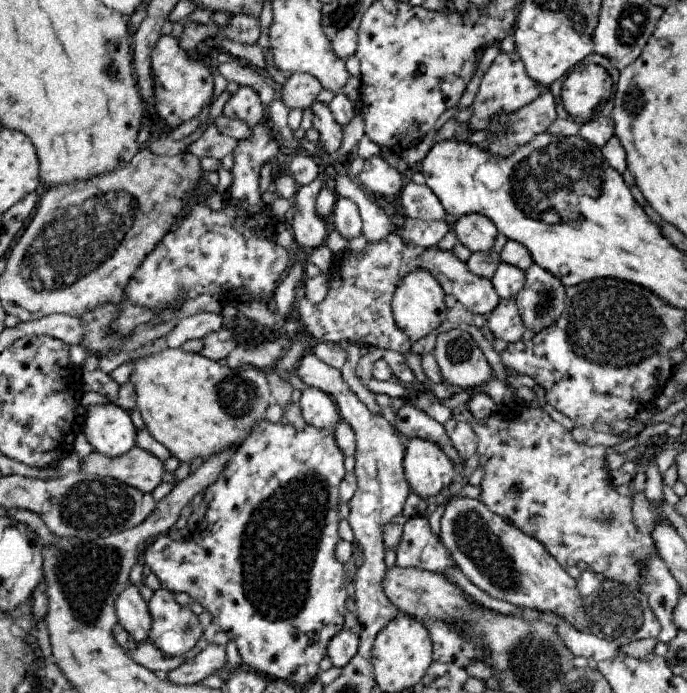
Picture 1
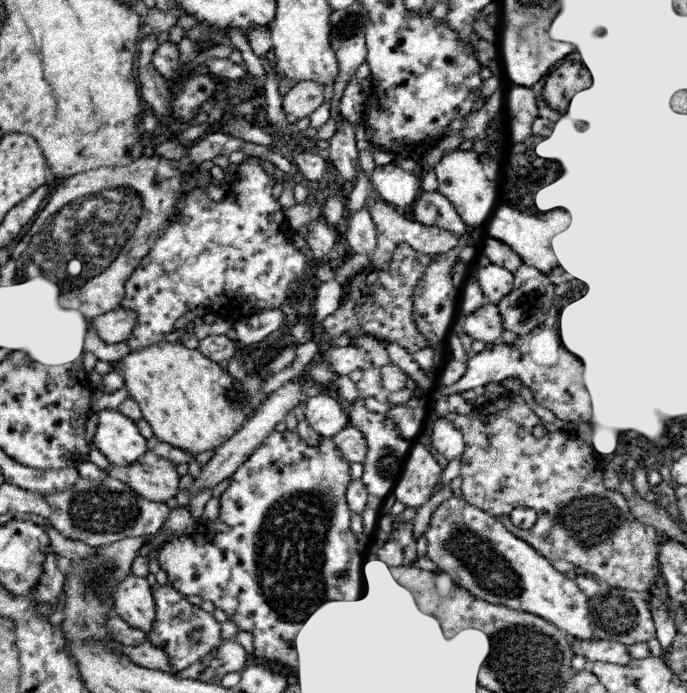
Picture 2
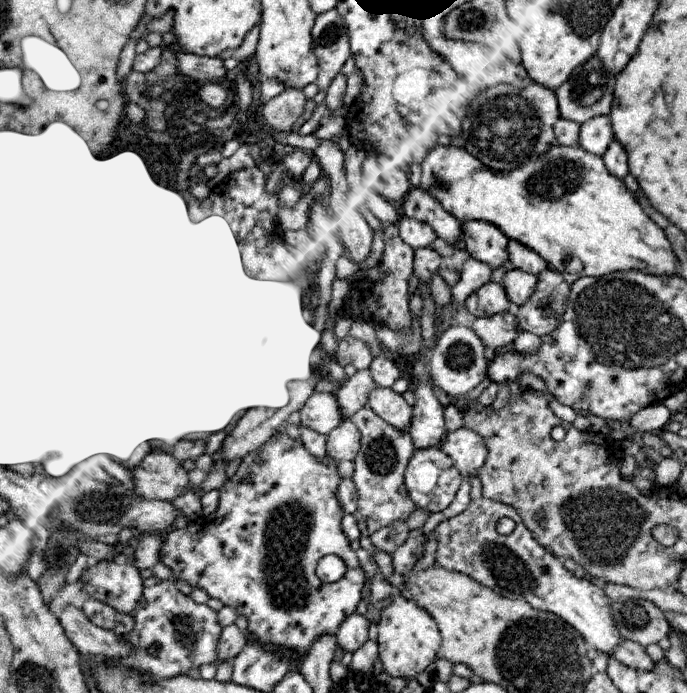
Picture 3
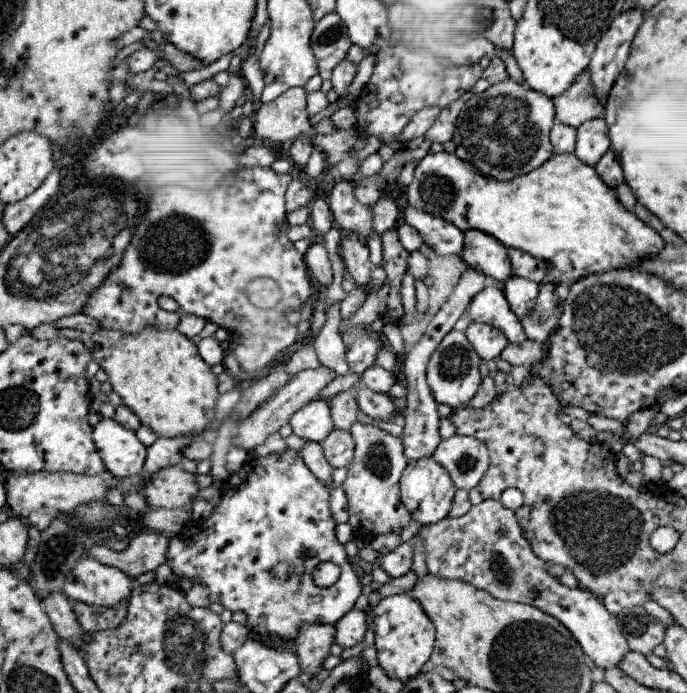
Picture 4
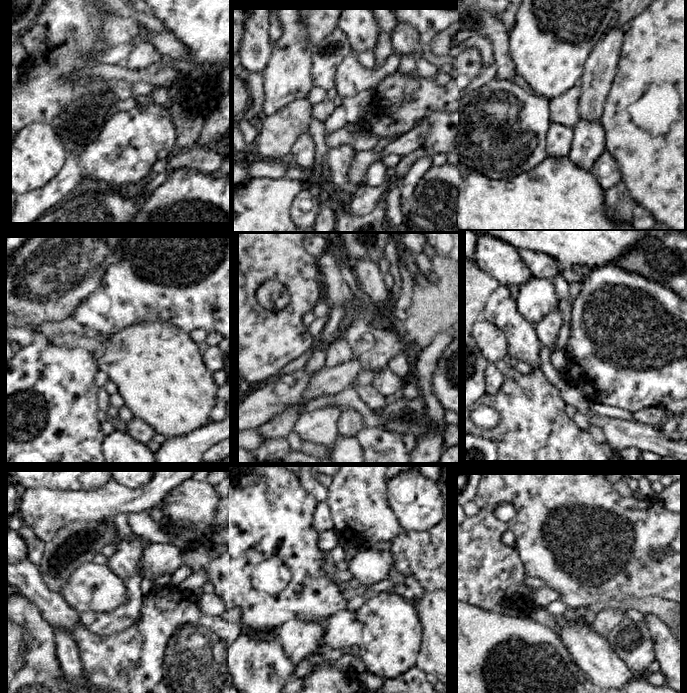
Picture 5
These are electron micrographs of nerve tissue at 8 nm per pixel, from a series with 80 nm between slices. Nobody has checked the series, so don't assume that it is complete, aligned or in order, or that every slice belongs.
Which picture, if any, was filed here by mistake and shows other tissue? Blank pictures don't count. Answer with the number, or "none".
none

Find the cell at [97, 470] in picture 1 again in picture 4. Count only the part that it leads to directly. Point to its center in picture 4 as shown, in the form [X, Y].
[172, 488]

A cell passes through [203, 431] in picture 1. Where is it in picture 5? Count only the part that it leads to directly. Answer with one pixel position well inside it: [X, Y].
[160, 373]

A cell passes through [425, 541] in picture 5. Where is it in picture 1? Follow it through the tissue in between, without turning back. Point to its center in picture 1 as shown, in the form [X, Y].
[497, 558]

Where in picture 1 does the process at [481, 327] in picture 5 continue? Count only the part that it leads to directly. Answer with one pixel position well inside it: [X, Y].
[505, 323]

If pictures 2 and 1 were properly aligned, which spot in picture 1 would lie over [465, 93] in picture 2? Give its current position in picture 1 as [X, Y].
[449, 89]

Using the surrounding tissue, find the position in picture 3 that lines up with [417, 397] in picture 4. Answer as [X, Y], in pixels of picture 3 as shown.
[421, 393]

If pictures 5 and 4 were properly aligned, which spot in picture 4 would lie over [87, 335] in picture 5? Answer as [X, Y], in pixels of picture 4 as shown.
[81, 328]

